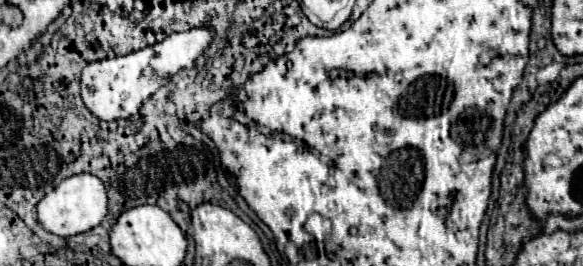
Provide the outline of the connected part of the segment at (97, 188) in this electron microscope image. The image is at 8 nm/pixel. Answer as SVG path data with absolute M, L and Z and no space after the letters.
M78 174L78 176L70 176L70 178L62 180L36 206L36 216L38 216L38 222L42 224L42 228L46 232L52 232L62 238L92 230L94 226L98 226L104 220L106 212L108 212L106 188L96 176L90 176L90 174Z

